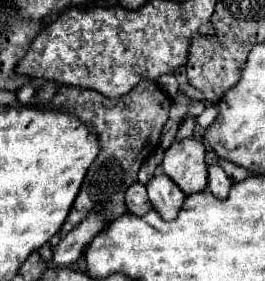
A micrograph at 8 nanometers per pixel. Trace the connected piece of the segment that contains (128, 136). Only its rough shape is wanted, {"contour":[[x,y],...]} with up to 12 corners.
{"contour":[[152,80],[120,98],[58,86],[38,108],[90,126],[100,154],[60,230],[124,194],[168,120]]}

